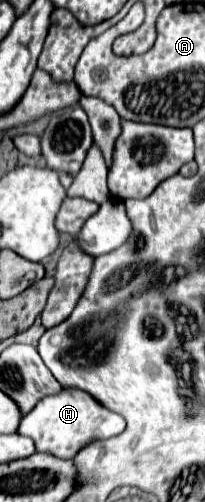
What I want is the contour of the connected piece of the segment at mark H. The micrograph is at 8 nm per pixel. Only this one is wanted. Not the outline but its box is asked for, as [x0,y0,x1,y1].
[18,390,126,458]

